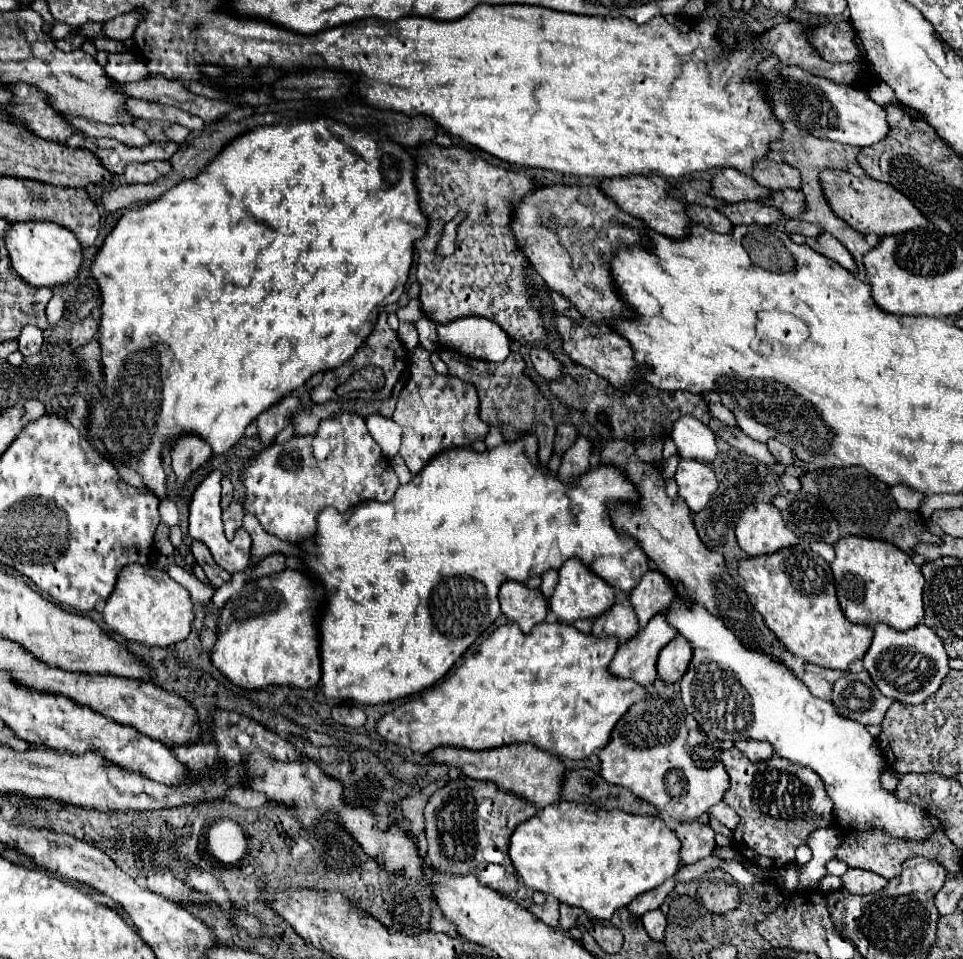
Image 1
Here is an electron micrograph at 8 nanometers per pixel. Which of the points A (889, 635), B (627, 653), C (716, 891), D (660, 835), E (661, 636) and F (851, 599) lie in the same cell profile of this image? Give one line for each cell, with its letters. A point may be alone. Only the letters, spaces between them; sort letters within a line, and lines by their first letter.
A
B E
C
D
F

